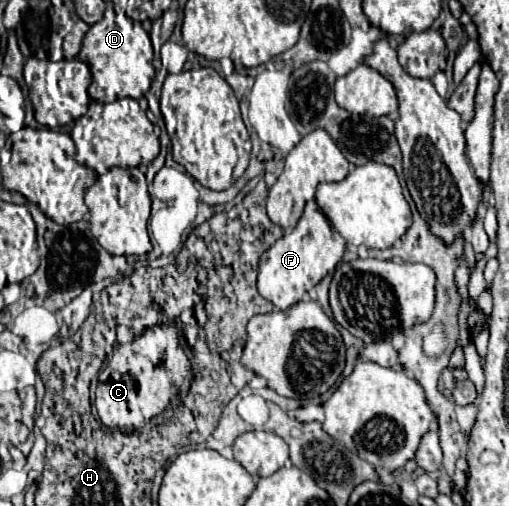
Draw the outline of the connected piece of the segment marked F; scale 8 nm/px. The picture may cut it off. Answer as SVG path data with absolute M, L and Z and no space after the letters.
M308 201L304 213L294 229L286 231L264 255L258 265L258 293L272 301L278 309L288 309L298 303L304 293L308 293L316 283L322 281L334 267L340 263L346 241L342 235L330 225L326 215L320 211L316 201Z

